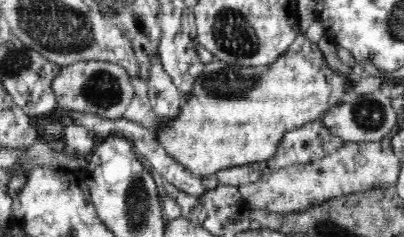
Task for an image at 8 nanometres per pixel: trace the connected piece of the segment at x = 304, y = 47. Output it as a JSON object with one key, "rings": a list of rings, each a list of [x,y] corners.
{"rings":[[[298,34],[289,49],[270,65],[245,67],[218,59],[204,63],[204,70],[192,86],[192,94],[183,98],[180,114],[162,120],[156,137],[176,161],[201,177],[216,174],[233,166],[264,164],[276,156],[286,133],[300,129],[324,117],[350,88],[350,78],[328,68],[322,50],[312,44],[306,34]]]}

